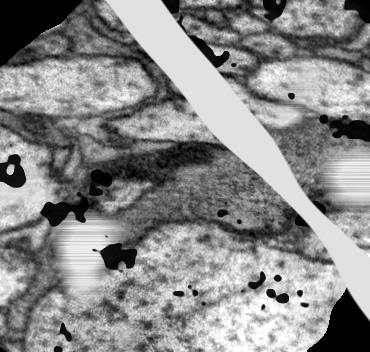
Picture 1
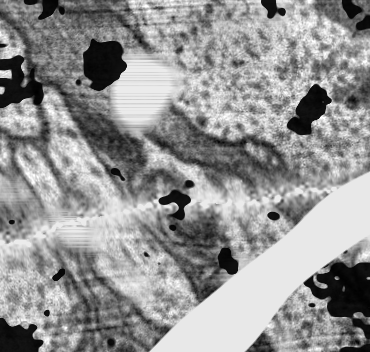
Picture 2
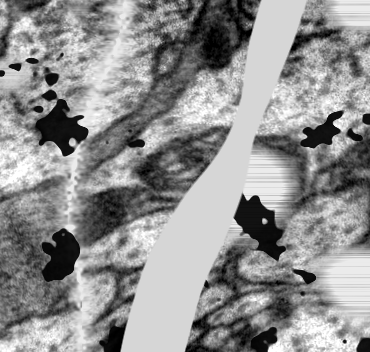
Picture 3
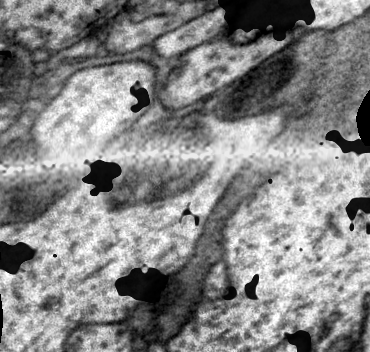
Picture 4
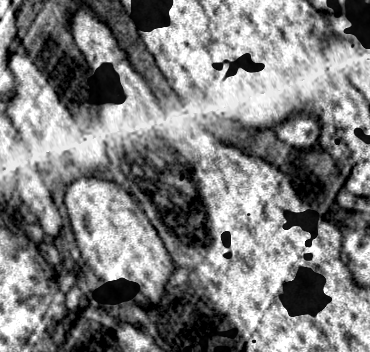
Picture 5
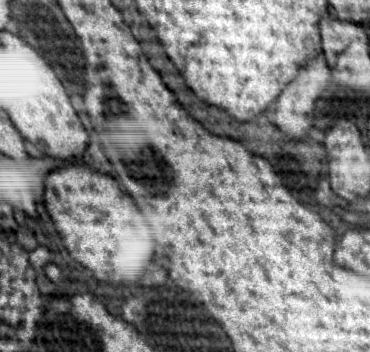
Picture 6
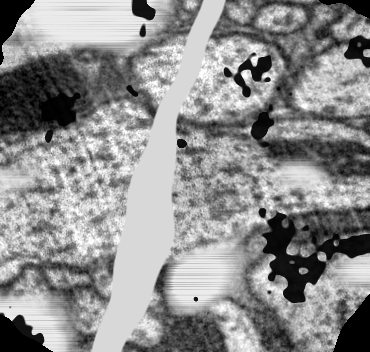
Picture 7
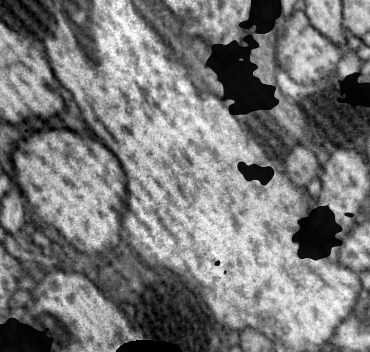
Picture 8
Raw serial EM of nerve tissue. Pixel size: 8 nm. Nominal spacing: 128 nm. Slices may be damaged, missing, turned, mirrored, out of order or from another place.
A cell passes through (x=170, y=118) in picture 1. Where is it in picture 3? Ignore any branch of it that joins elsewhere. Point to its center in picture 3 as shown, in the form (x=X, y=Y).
(x=130, y=246)

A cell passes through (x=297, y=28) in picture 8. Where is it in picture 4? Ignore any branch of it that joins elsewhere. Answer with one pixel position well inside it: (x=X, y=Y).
(x=214, y=285)

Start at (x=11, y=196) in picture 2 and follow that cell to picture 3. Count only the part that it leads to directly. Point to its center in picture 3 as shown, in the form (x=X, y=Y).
(x=214, y=338)

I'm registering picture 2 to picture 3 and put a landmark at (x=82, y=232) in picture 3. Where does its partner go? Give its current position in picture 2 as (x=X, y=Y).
(x=71, y=92)

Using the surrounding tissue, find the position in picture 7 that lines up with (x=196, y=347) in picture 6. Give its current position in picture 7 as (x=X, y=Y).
(x=14, y=99)

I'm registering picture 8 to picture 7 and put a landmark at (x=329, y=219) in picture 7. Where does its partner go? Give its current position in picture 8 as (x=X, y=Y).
(x=157, y=44)

